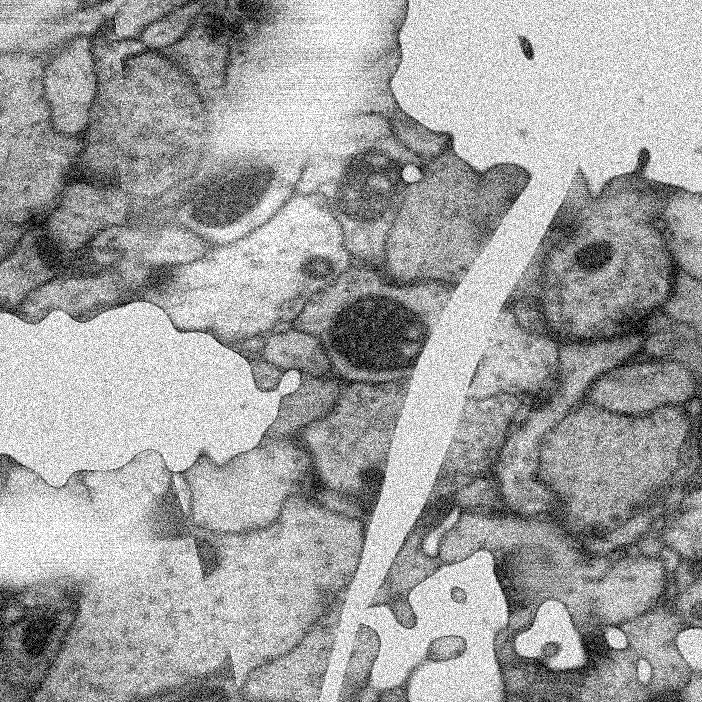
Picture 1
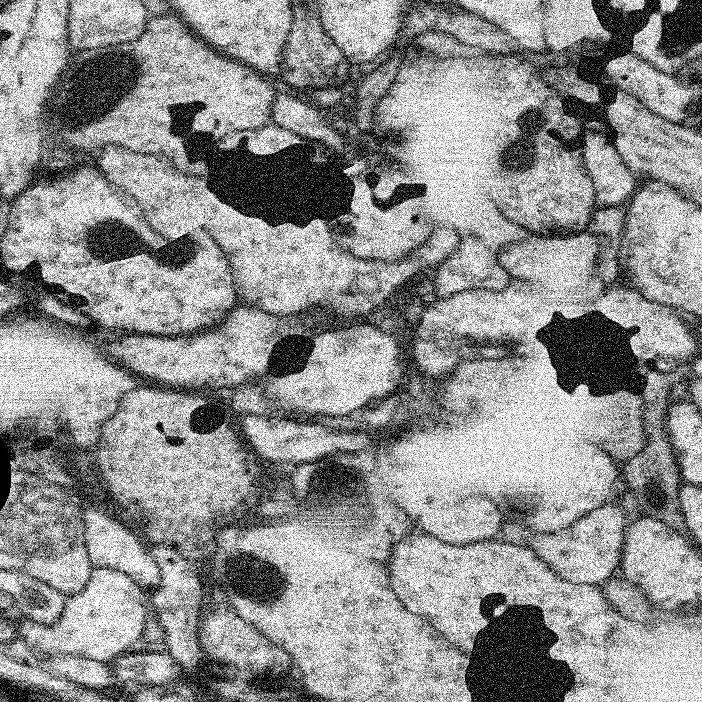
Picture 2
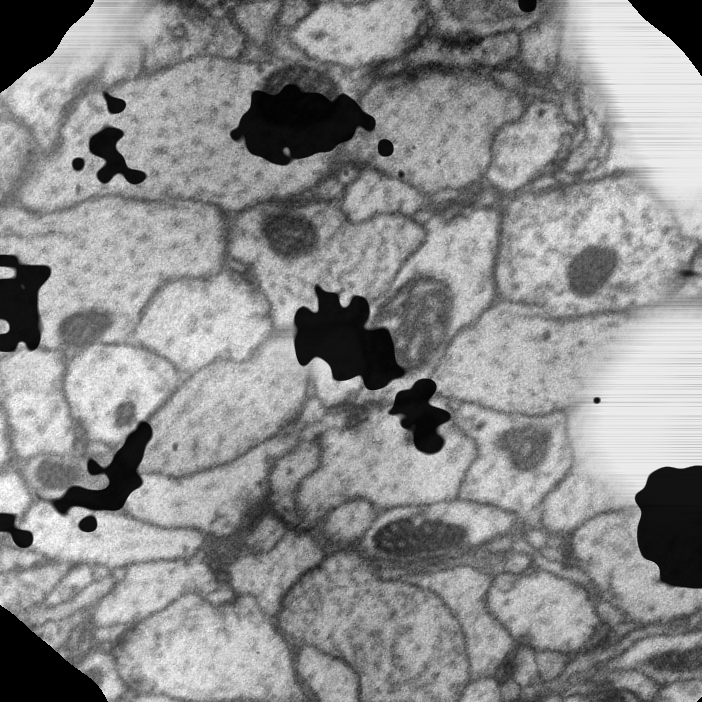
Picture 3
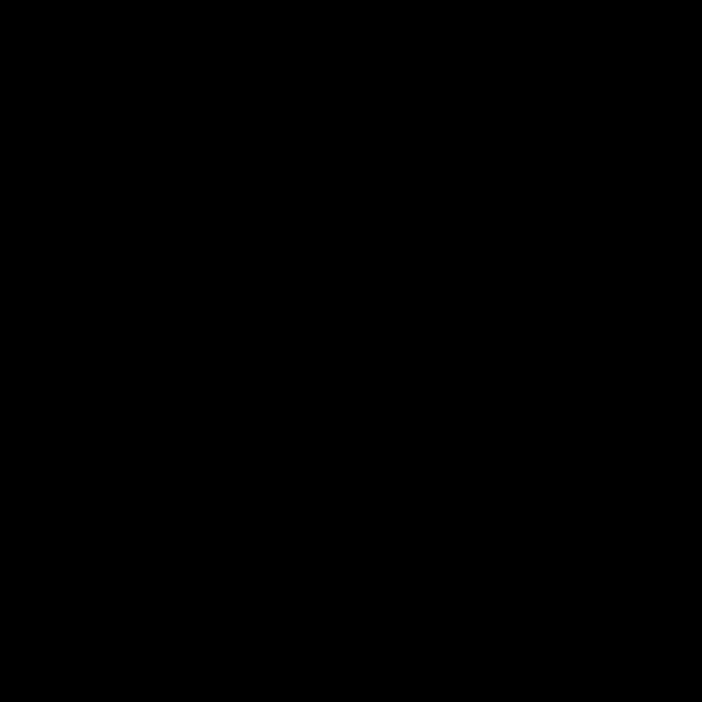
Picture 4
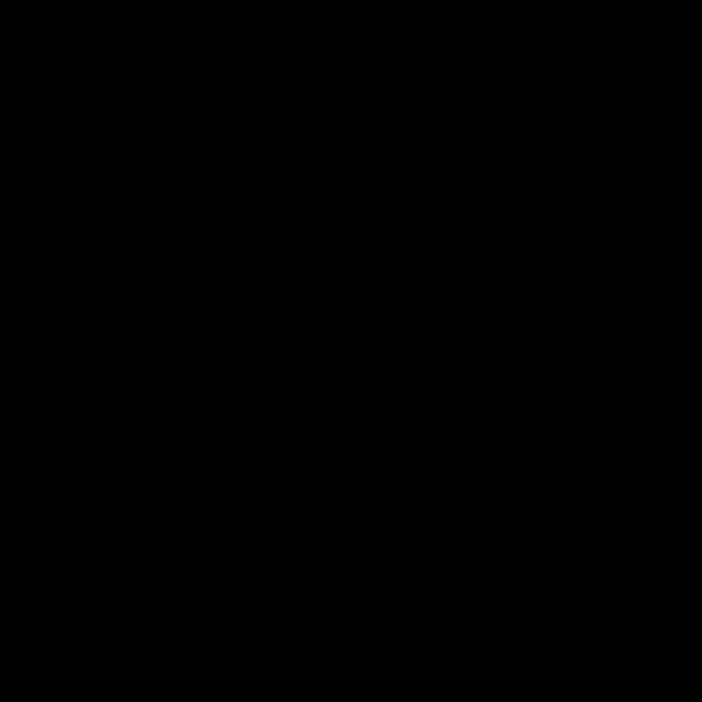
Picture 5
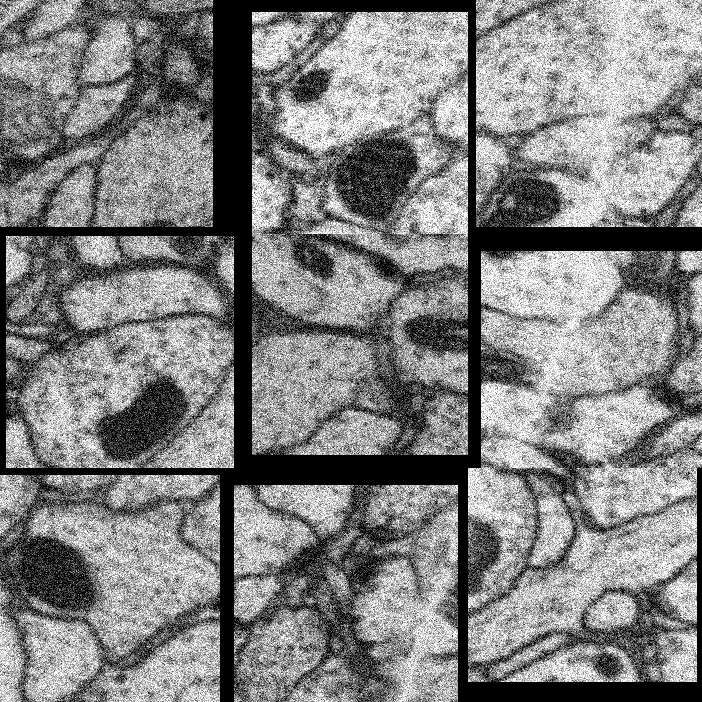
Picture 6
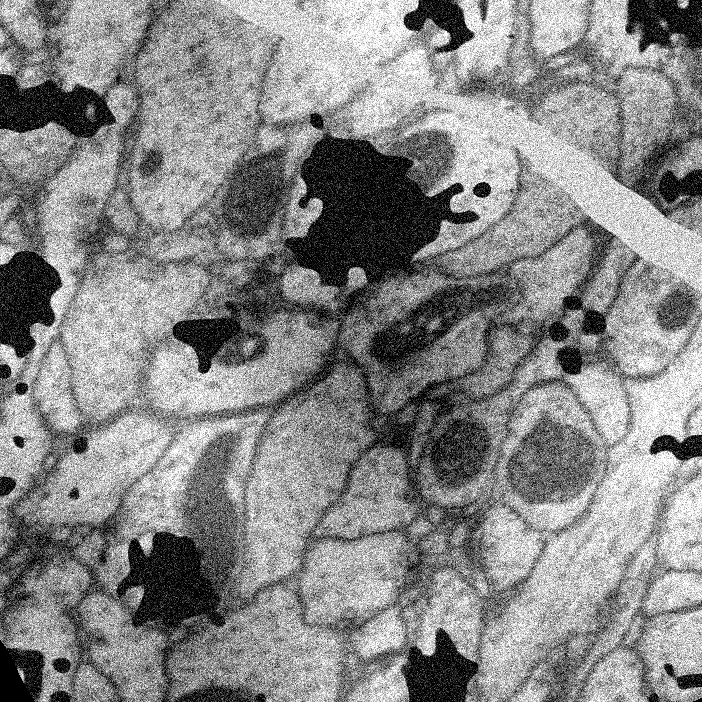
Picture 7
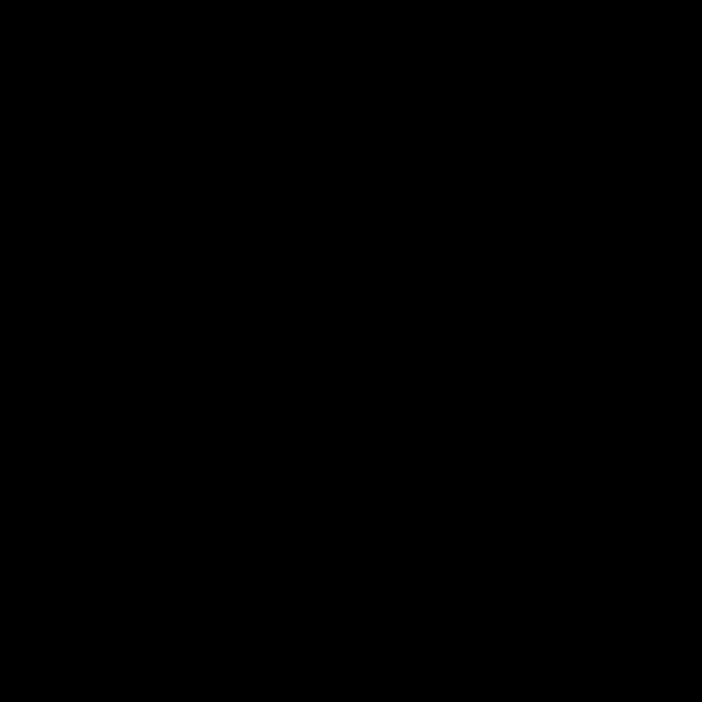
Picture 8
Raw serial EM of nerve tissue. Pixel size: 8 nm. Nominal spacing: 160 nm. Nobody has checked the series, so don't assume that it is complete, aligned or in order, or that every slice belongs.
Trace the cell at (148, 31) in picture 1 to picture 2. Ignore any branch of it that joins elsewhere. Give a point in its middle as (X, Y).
(470, 29)

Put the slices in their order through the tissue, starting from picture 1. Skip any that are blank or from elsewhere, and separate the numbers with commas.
1, 3, 2, 6, 7

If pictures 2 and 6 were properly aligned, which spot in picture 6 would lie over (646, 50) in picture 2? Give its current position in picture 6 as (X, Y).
(584, 668)

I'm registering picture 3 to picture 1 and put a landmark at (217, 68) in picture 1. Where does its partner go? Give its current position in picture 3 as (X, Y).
(481, 647)

